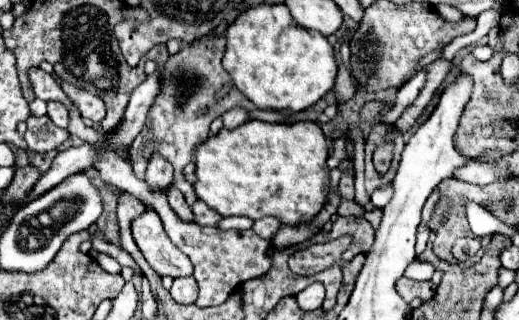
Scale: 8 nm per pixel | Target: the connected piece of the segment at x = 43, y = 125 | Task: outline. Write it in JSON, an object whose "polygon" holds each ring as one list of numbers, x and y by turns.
{"polygon":[[48,115,30,117,26,123,28,123,28,129,26,129,24,139,26,139,28,149,33,152,44,153,58,149,70,137,70,133,56,127]]}

